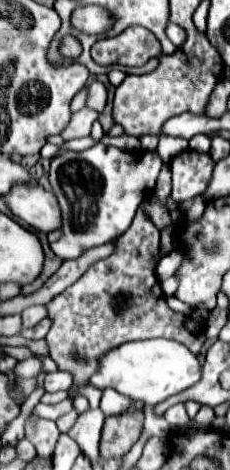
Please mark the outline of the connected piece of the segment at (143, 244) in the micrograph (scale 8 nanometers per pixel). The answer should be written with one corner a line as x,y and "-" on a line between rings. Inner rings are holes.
139,210
131,228
117,238
117,250
109,258
103,258
95,262
73,286
69,286
63,294
55,296
47,308
49,308
49,318
53,320
53,326
47,334
47,346
49,346
49,358
57,364
59,370
65,370
73,376
73,386
77,388
79,396
85,396
91,404
91,408
99,408
101,402
101,390
93,390
89,384
91,374
97,370
99,358
109,352
111,348
131,342
131,340
147,340
147,338
169,338
177,340
183,346
187,346
193,354
197,354
205,342
205,328
197,322
193,322
189,316
173,312
167,302
165,294
155,278
155,254
159,252
159,230
153,226
153,222
-
73,352
83,356
85,362
73,360

